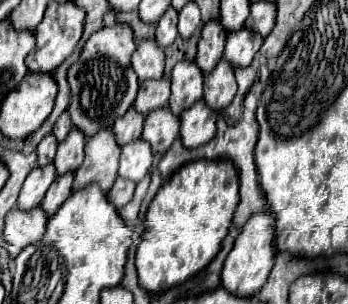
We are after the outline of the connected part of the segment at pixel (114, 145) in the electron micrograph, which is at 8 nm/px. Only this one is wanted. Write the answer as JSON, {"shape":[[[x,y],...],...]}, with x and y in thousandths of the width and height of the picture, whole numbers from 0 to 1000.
{"shape":[[[293,421],[247,461],[247,520],[218,559],[213,625],[241,618],[259,599],[282,599],[299,632],[316,625],[339,579],[339,520],[345,480],[322,428]]]}

